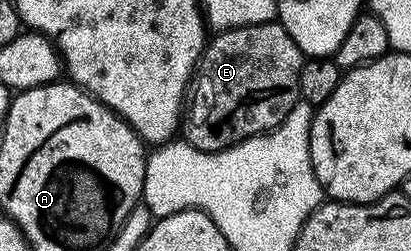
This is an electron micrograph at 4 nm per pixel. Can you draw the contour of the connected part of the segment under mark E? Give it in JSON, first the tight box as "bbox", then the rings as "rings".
{"bbox":[180,20,307,155],"rings":[[[276,20],[223,29],[208,38],[193,74],[180,132],[191,147],[207,155],[278,129],[301,101],[299,71],[307,60]]]}

